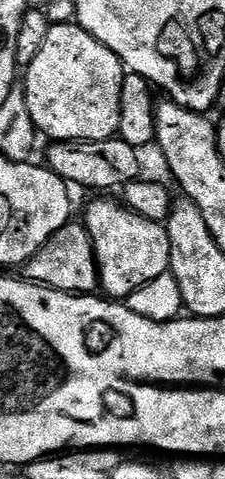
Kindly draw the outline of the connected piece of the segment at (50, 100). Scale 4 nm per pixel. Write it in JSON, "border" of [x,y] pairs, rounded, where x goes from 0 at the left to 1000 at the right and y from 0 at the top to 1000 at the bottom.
{"border":[[[351,48],[218,50],[204,90],[187,90],[169,115],[151,115],[151,132],[133,132],[98,152],[133,248],[151,248],[164,271],[231,294],[502,292],[533,273],[533,209],[556,150],[524,115],[436,90],[436,81],[418,81],[418,73],[387,69]]]}

